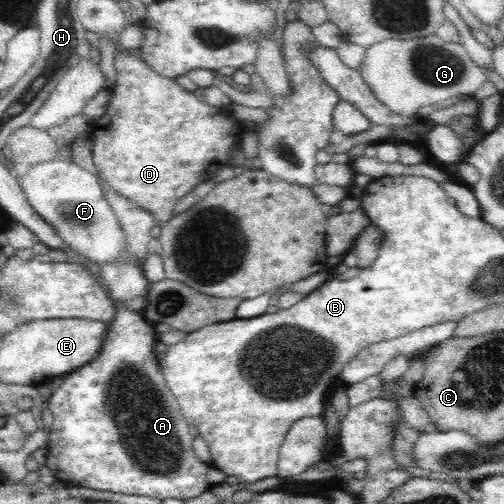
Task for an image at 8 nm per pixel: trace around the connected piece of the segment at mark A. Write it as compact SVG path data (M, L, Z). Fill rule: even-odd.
M126 301L115 302L115 313L111 316L109 323L109 329L106 332L102 348L100 348L96 358L68 373L68 376L64 378L64 382L56 390L53 390L50 396L49 407L53 416L53 423L50 426L50 449L47 452L45 465L54 472L56 479L62 481L68 487L86 487L94 490L149 496L150 498L159 498L160 500L177 498L184 501L194 498L204 491L208 491L212 486L207 481L207 472L210 465L200 461L192 450L193 436L190 435L190 424L180 414L180 408L178 408L178 402L174 398L174 393L169 389L166 379L160 372L159 362L155 358L154 351L154 345L157 342L157 333L154 331L154 325L144 319L142 310L130 310Z

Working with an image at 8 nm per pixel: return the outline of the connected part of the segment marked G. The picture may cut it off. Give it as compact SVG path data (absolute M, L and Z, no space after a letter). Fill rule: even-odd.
M436 34L372 44L366 49L359 73L382 105L392 113L415 119L419 119L421 107L460 95L473 96L488 80L460 43L442 40Z

